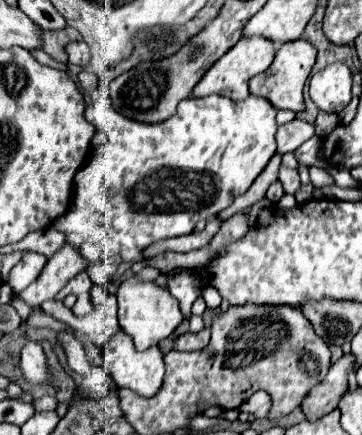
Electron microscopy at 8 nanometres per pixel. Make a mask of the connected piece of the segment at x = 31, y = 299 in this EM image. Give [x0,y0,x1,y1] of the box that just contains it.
[21,244,87,306]

